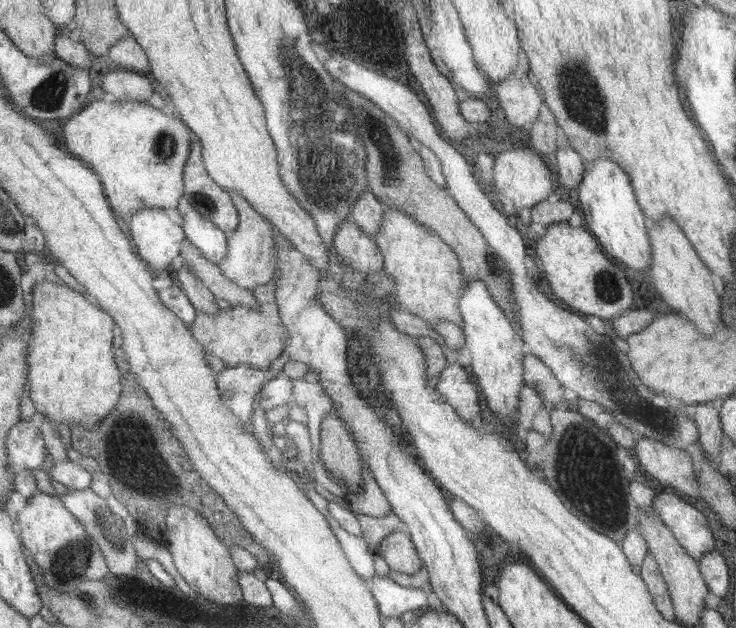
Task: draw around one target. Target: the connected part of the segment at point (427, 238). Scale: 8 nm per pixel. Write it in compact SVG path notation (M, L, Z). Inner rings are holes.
M389 208L375 242L385 254L385 272L395 278L393 302L399 310L411 310L431 326L439 326L443 320L465 326L461 312L461 298L467 288L463 264L459 254L437 232L405 214L405 210Z

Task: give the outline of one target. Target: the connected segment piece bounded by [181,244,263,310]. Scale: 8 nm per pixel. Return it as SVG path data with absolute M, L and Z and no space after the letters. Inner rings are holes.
M185 246L183 248L183 258L181 262L189 264L191 270L215 292L215 296L219 300L227 300L233 308L241 308L241 306L247 306L247 308L255 308L255 310L263 310L261 304L259 304L259 298L253 290L247 290L235 282L231 282L223 268L211 260L205 258L203 250L197 248L197 246Z

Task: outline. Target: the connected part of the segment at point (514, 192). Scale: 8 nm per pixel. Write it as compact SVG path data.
M519 148L519 150L495 150L495 168L493 168L495 188L493 188L491 194L495 196L495 200L497 200L499 196L509 198L509 200L515 204L515 208L519 208L519 210L523 210L523 208L531 208L531 210L533 210L537 204L545 202L547 196L553 192L553 176L559 176L559 174L553 174L553 172L547 168L545 158L543 158L541 154L535 154L535 152L529 150L529 148Z

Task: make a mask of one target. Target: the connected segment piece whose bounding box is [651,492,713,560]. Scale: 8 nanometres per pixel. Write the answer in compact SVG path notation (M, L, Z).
M663 492L653 498L651 506L657 510L665 526L669 526L677 534L677 540L683 544L689 556L701 560L705 558L707 550L713 550L713 536L707 528L705 516L689 502L685 502L677 494Z

